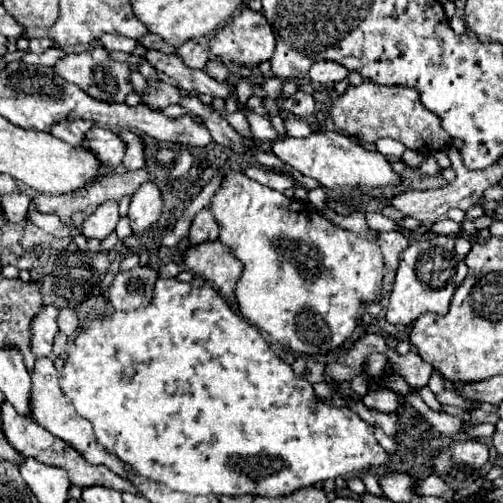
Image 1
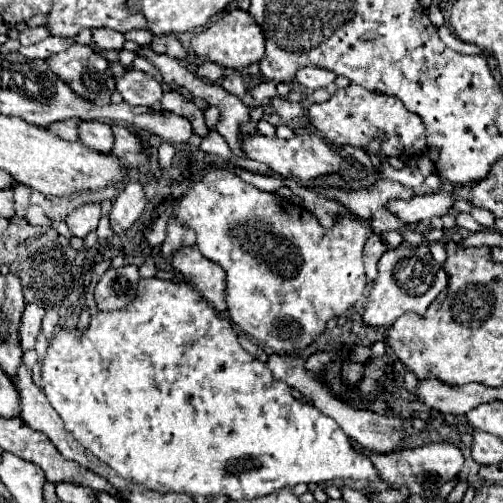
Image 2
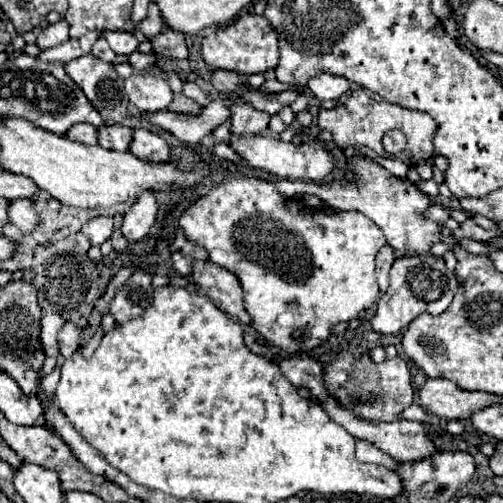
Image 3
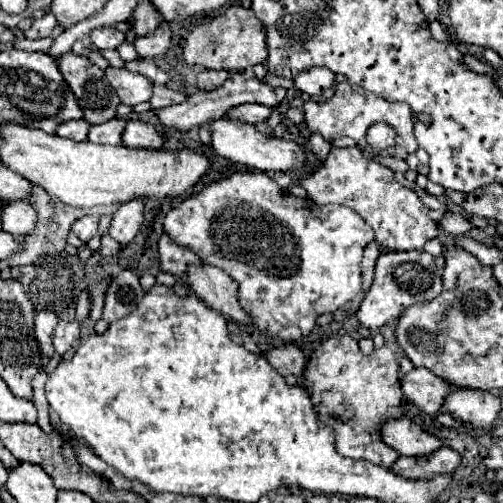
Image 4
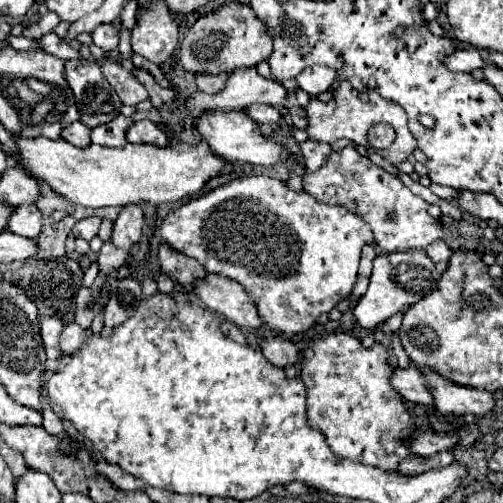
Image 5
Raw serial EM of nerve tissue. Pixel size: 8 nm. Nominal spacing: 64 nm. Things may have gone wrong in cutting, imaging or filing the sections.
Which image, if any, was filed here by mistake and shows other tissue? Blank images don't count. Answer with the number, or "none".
none

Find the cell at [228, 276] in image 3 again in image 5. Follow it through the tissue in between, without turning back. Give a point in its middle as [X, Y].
[223, 296]

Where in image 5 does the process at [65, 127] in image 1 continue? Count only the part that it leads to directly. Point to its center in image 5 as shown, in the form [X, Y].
[77, 134]

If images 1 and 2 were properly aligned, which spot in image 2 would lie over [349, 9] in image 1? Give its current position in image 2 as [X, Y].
[336, 12]

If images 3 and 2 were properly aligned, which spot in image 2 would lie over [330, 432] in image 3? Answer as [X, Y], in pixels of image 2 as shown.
[318, 426]

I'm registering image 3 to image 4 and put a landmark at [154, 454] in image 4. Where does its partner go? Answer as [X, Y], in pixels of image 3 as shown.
[166, 459]

